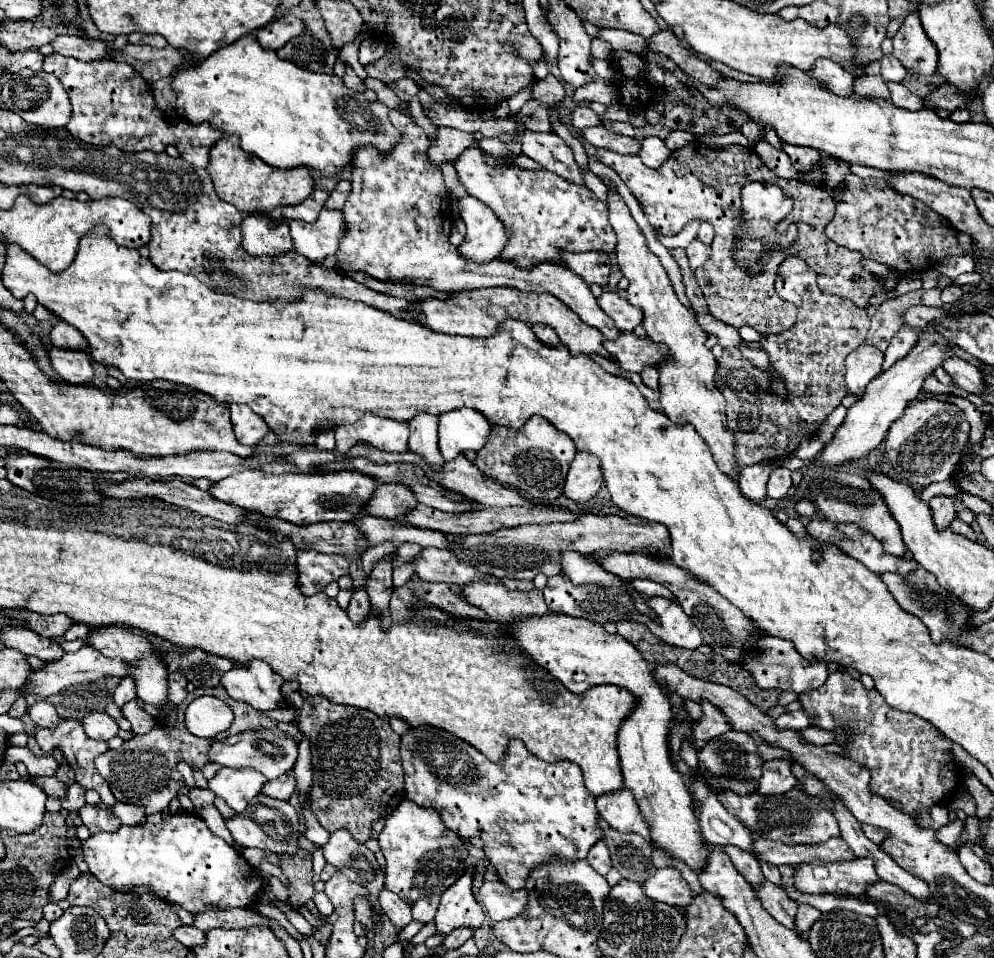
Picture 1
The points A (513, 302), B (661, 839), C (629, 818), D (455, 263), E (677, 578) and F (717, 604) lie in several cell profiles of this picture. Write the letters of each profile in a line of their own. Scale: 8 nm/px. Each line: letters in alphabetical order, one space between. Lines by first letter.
A
B
C
D
E F

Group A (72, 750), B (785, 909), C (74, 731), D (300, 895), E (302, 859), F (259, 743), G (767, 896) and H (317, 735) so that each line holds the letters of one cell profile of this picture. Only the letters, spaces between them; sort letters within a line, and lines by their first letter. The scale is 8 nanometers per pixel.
A C
B G
D E
F
H

